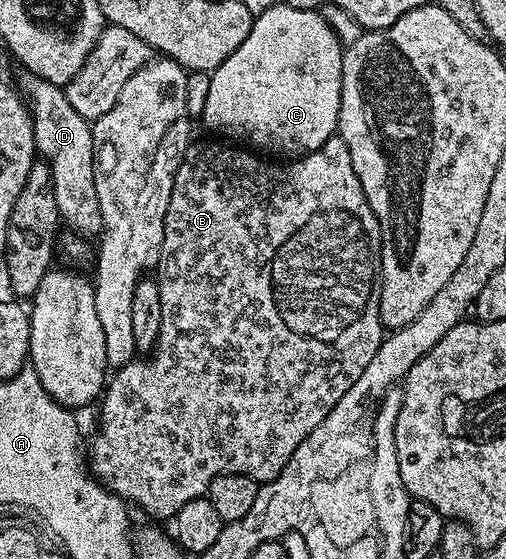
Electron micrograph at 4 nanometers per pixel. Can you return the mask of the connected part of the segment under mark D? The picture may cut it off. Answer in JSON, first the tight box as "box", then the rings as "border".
{"box":[19,73,103,241],"border":[[[28,73],[22,76],[19,87],[33,115],[37,155],[51,169],[55,205],[61,214],[61,223],[86,241],[96,240],[103,229],[103,213],[99,209],[99,193],[95,193],[95,152],[90,120],[79,117],[79,113],[71,109],[62,88]]]}

